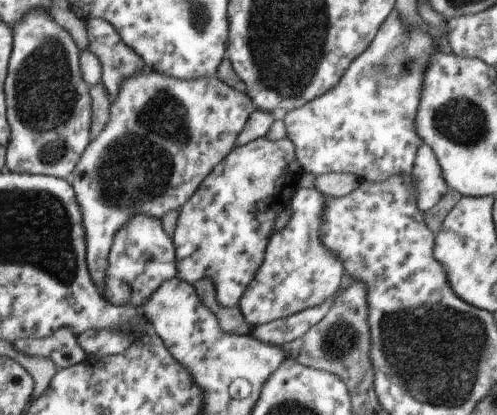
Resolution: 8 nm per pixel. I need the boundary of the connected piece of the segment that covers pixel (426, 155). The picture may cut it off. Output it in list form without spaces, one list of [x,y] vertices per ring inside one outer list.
[[[425,143],[417,150],[411,173],[414,189],[418,190],[416,205],[422,213],[426,213],[450,188],[443,178],[436,154]]]

